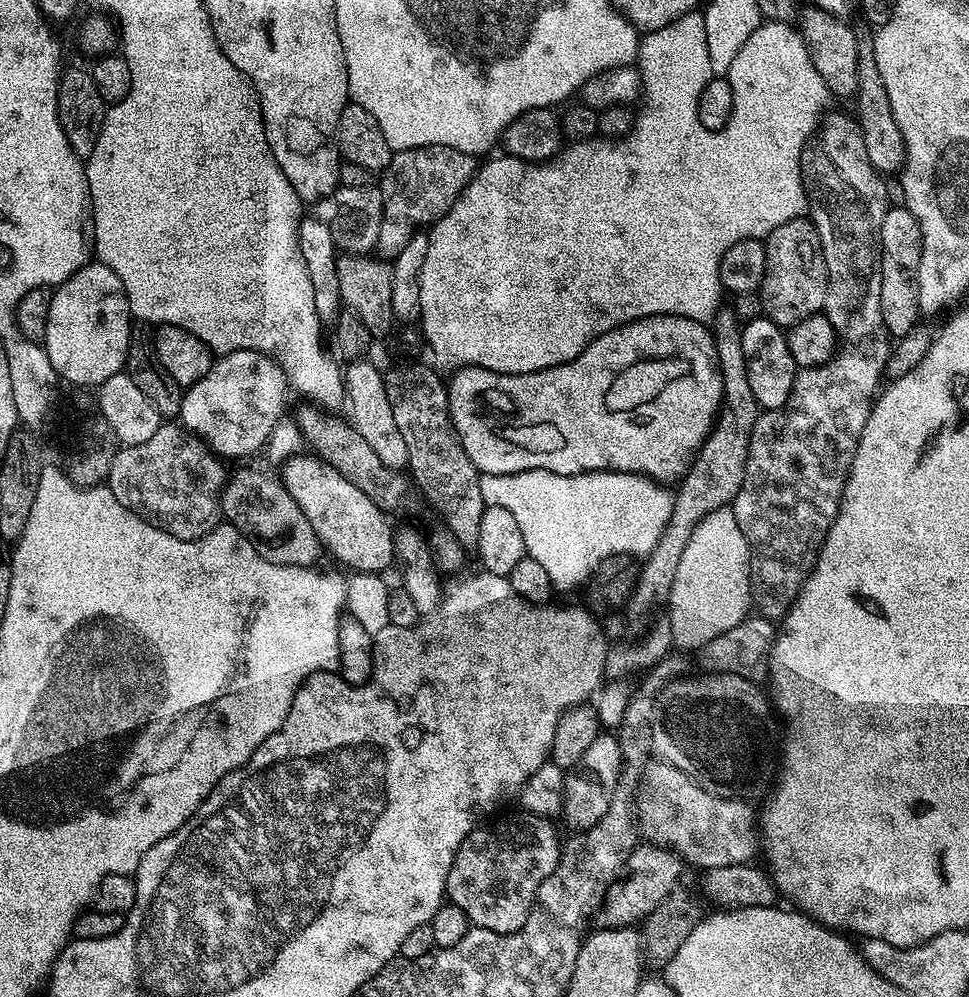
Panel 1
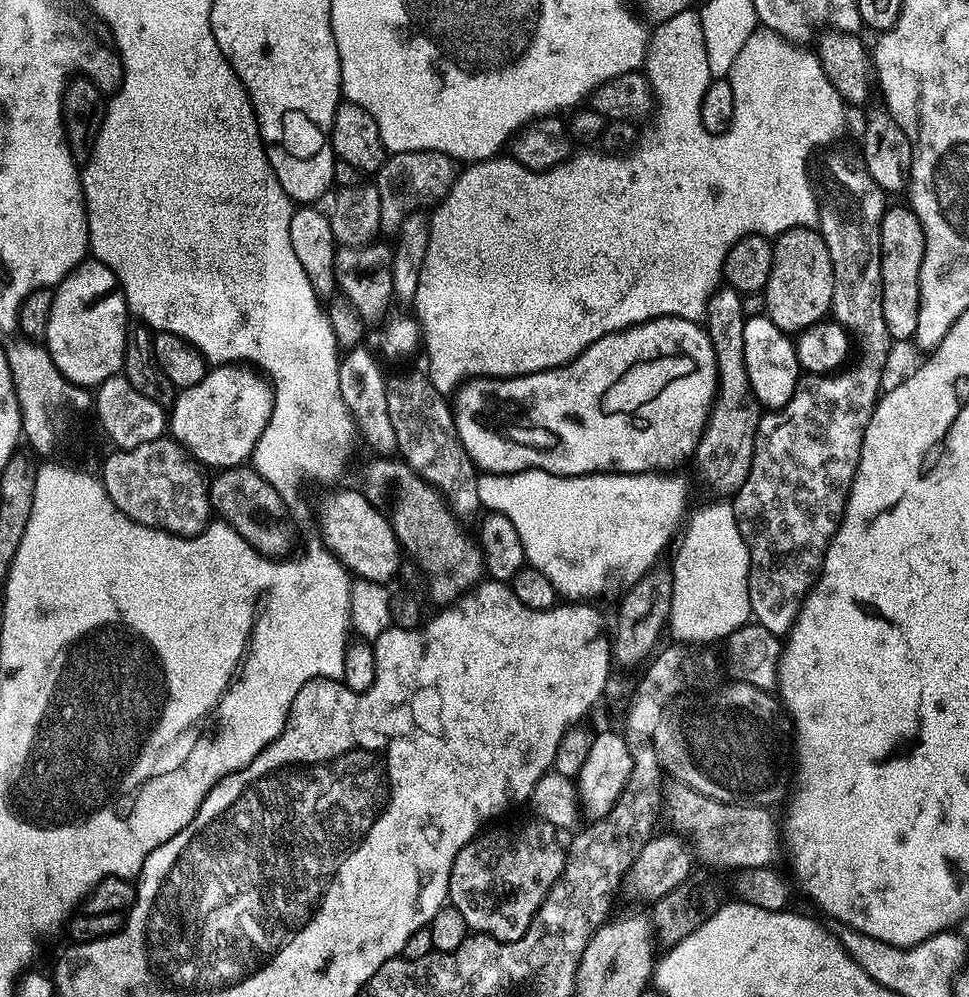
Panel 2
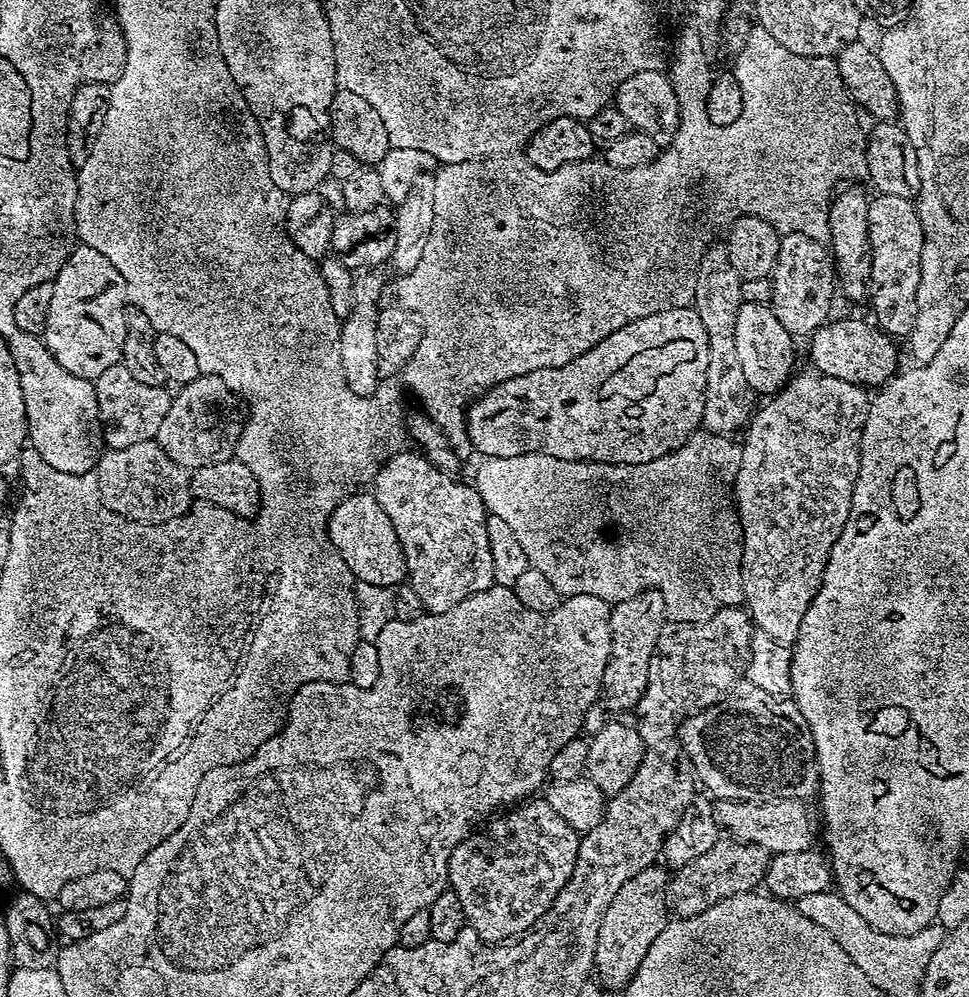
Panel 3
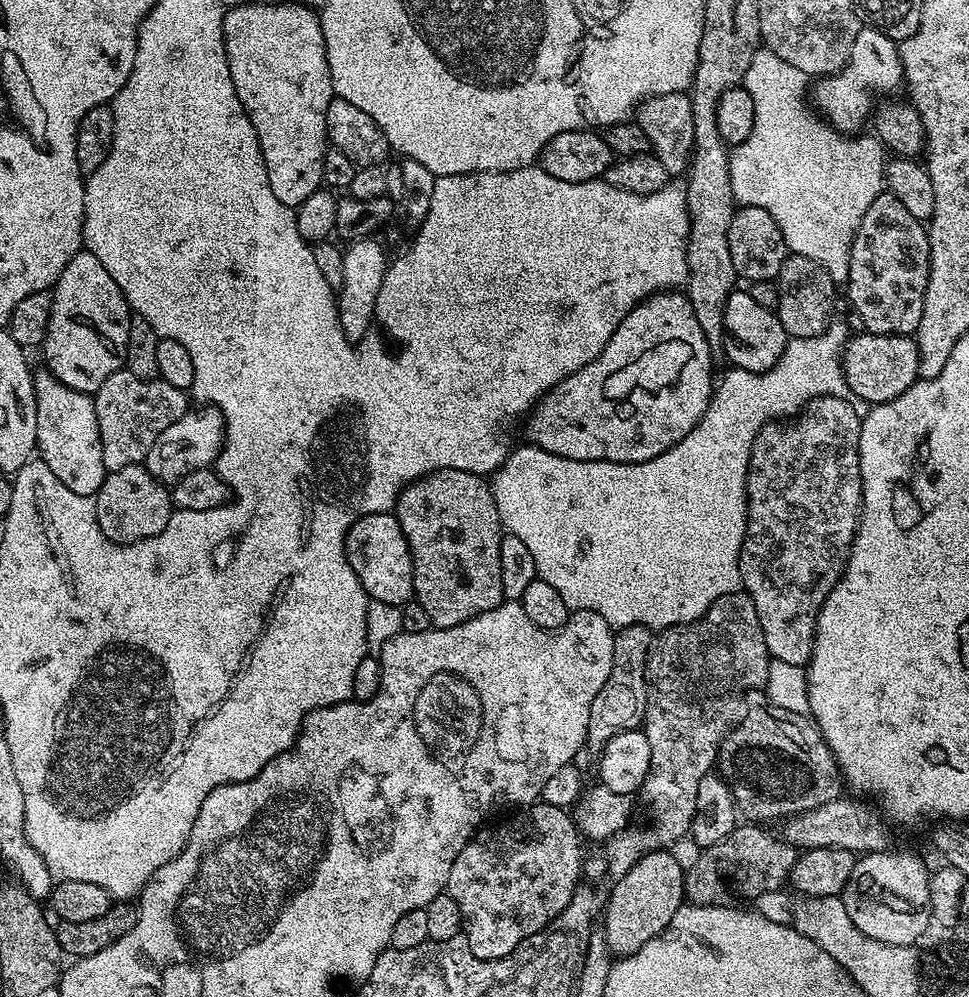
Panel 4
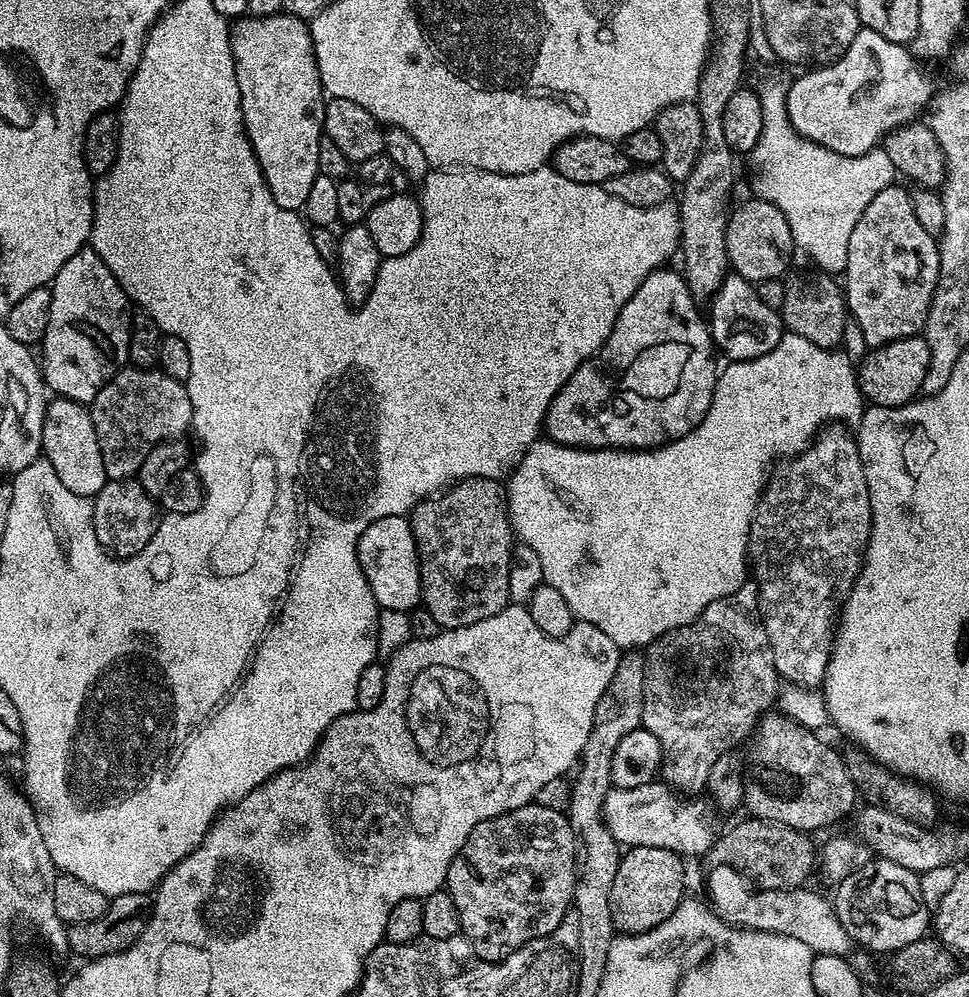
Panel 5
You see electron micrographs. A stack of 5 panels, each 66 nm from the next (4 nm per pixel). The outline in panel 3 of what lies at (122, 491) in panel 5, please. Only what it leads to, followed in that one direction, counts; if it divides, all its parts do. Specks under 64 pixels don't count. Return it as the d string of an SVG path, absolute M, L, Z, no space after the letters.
M155 440L127 450L105 451L94 471L96 489L105 509L132 526L160 526L165 523L167 512L184 514L188 507L193 507L189 481L180 475L182 469L166 457Z

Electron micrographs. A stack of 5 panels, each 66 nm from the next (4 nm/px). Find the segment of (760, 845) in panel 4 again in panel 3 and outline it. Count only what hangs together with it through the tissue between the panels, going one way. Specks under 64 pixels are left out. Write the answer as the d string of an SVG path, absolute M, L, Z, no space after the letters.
M716 845L673 873L666 891L671 913L675 917L677 915L677 919L687 921L698 917L706 910L720 905L722 901L755 891L763 883L767 872L767 859L749 845L729 845Z

